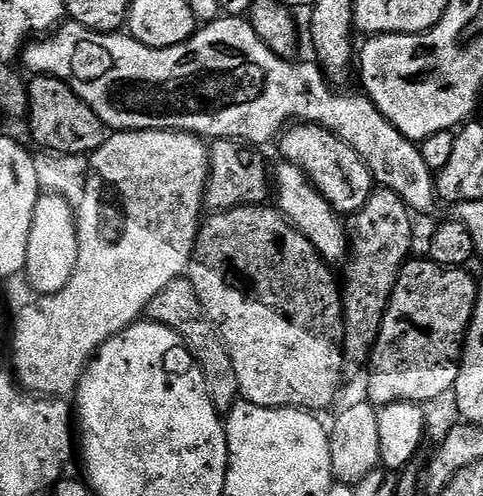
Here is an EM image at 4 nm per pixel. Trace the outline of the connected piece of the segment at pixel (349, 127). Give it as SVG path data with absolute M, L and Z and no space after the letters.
M246 17L214 19L199 26L188 41L168 49L140 45L140 41L126 33L93 31L79 23L66 21L41 41L27 42L20 52L20 63L30 70L31 76L50 75L54 79L62 79L89 105L92 113L96 113L96 117L114 131L188 131L207 141L237 139L247 145L259 145L273 144L293 123L311 123L328 129L360 153L377 186L400 193L411 212L429 216L434 203L439 202L438 189L435 172L424 165L419 144L401 135L365 94L341 95L338 92L341 90L332 86L317 62L294 62L274 53L257 36Z

